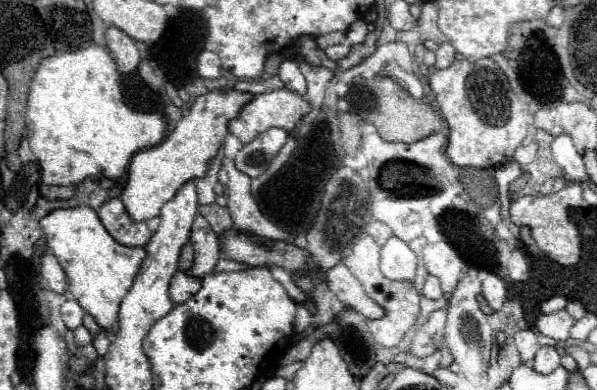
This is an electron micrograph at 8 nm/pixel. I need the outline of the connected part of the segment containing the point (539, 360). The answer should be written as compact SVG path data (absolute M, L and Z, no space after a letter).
M542 346L534 358L534 370L540 374L550 374L560 366L560 354L552 346Z

